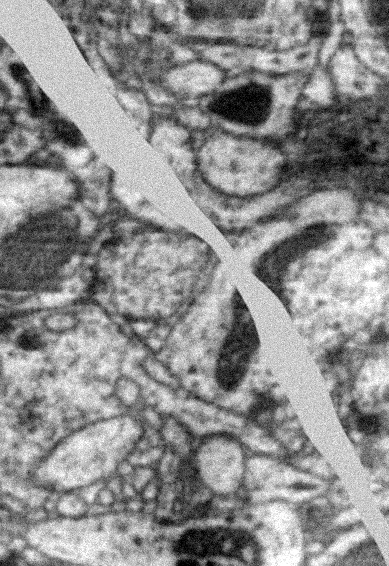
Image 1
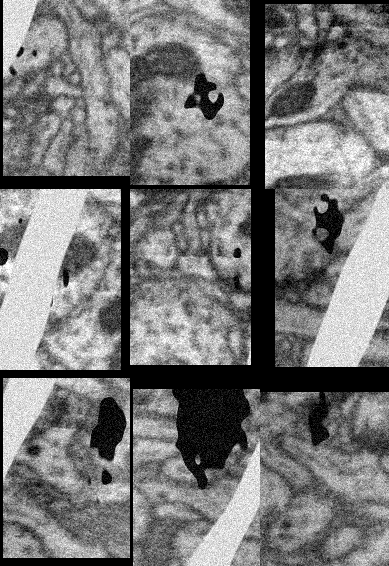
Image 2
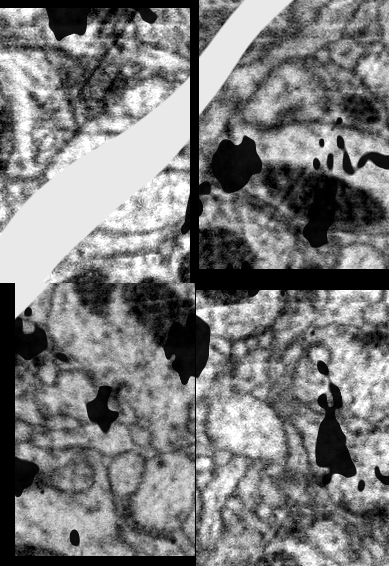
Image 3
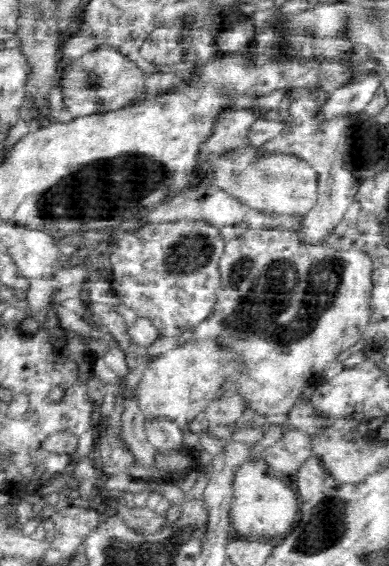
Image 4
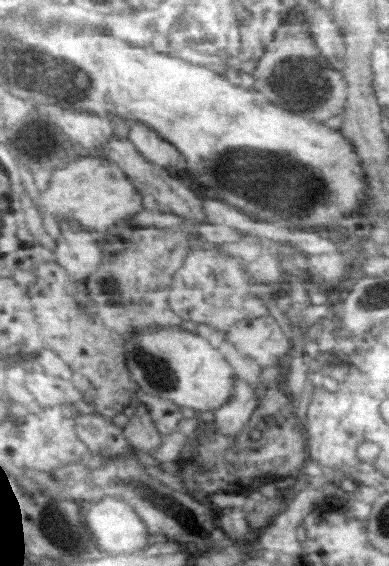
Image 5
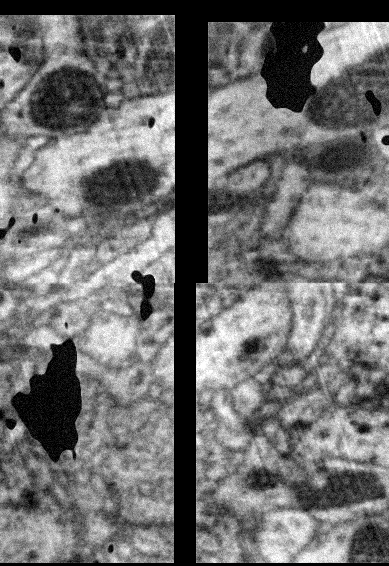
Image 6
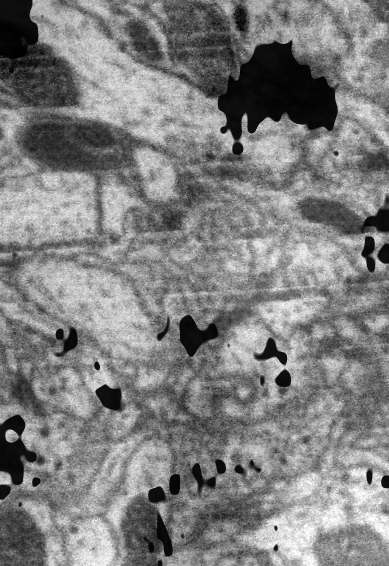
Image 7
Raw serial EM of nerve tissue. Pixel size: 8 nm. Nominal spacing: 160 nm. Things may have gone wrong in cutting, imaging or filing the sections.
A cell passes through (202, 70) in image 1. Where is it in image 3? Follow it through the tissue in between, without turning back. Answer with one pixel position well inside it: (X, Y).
(147, 101)

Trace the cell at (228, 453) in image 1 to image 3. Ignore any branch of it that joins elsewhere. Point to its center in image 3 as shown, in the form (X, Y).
(163, 502)

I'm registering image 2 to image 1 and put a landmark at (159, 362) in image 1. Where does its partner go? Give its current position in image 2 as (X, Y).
(54, 355)

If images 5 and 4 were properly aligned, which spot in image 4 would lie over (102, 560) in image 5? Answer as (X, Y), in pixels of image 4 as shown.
(286, 560)

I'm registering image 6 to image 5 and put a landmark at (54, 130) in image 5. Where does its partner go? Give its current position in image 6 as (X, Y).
(347, 151)

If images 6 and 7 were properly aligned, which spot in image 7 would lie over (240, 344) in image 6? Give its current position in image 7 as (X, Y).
(149, 348)

